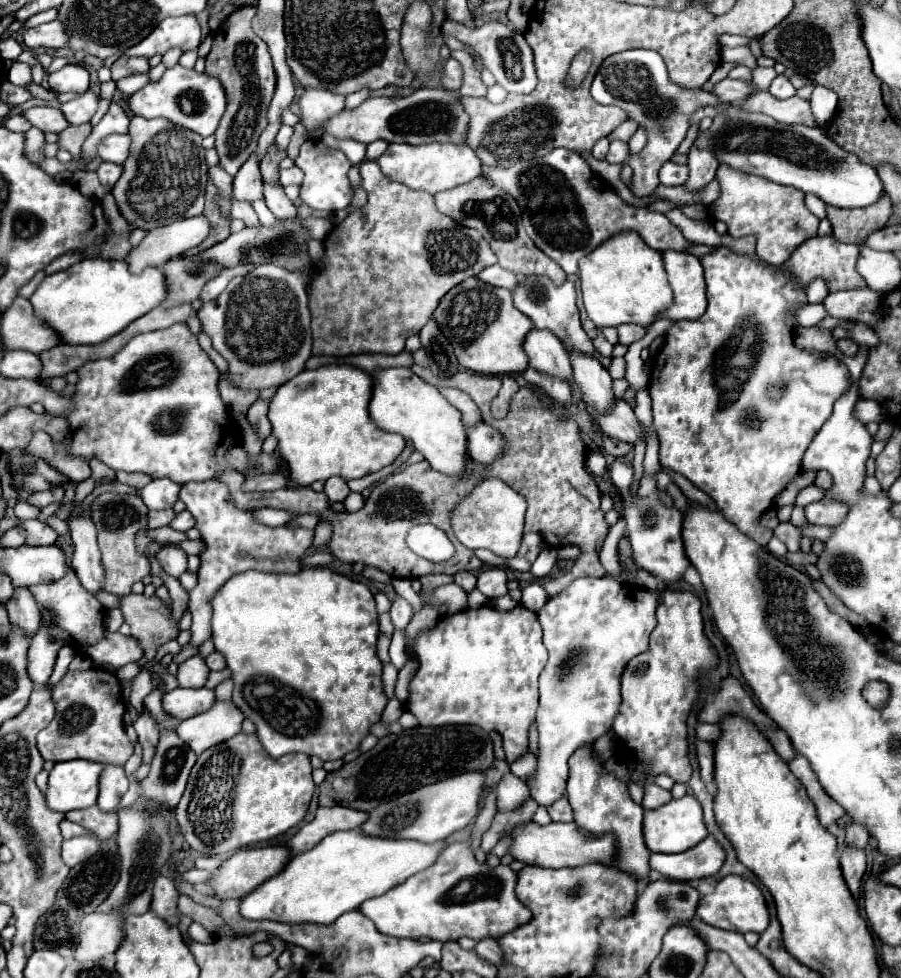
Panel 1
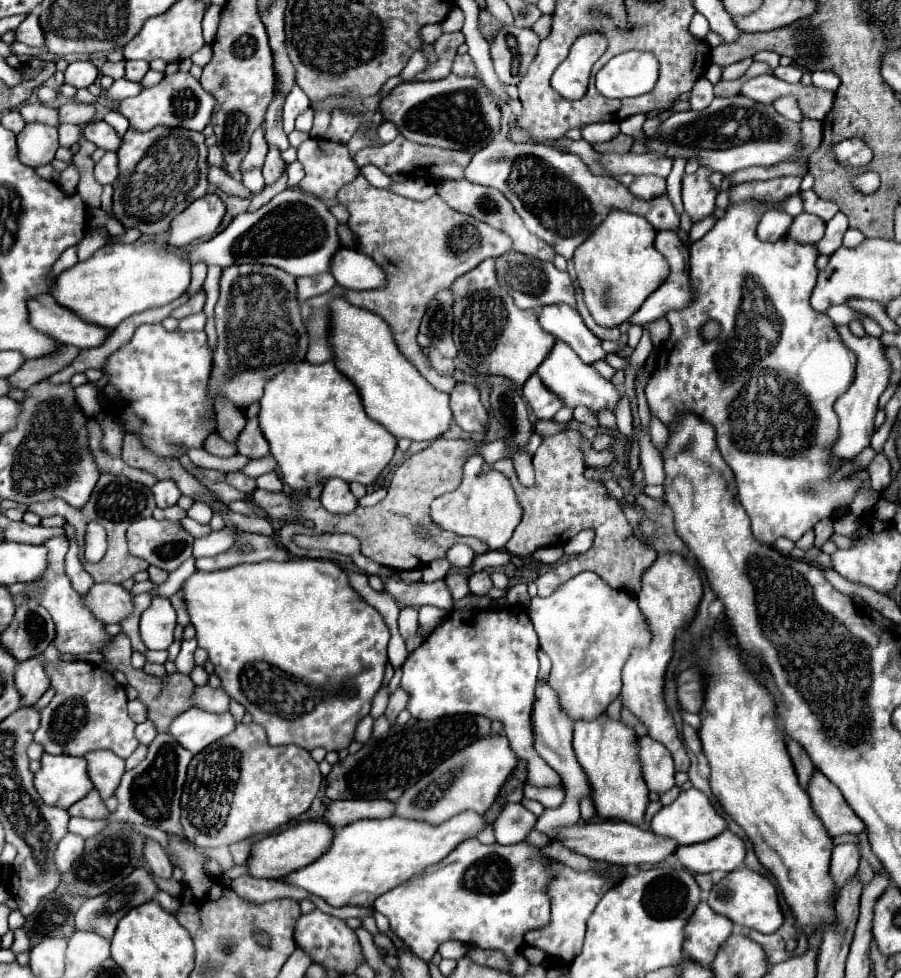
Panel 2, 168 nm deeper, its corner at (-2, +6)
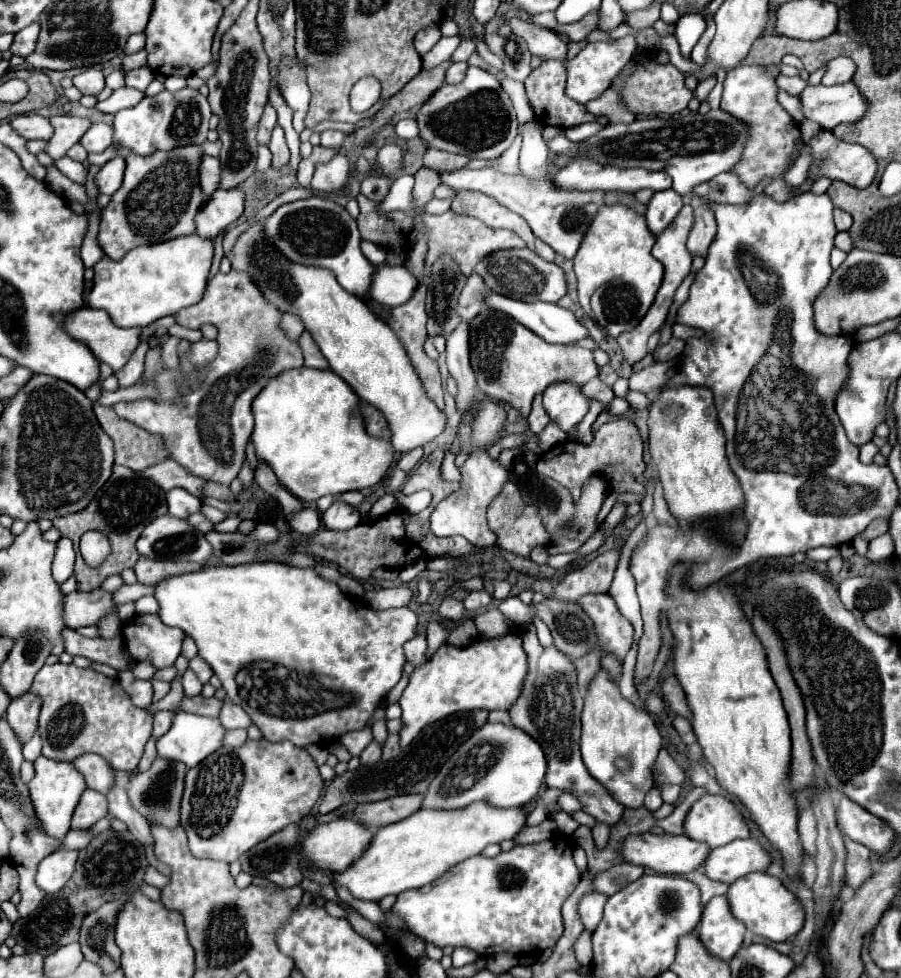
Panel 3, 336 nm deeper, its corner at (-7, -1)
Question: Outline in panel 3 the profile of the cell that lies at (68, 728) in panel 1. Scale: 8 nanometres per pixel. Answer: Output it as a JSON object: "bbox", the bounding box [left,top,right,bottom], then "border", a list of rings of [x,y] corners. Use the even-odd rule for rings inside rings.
{"bbox":[31,663,153,769],"border":[[[55,663],[37,671],[31,693],[43,701],[37,729],[43,741],[41,755],[55,761],[71,761],[83,753],[97,753],[113,769],[137,769],[143,747],[151,737],[153,715],[131,703],[119,679],[109,679],[93,669]]]}

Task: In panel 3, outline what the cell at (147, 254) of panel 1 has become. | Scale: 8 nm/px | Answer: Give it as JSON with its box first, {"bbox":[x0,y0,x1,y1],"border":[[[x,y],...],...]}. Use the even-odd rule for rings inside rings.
{"bbox":[197,189,245,237],"border":[[[217,189],[211,199],[203,205],[203,209],[197,213],[197,233],[201,237],[217,237],[219,231],[223,231],[229,223],[241,217],[245,205],[245,191],[235,189]]]}

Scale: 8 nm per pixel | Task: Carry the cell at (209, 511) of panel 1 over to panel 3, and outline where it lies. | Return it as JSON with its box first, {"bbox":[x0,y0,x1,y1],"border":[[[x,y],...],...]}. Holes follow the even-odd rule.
{"bbox":[181,669,201,697],"border":[[[191,669],[185,671],[181,683],[183,683],[183,689],[185,689],[185,697],[193,697],[193,695],[201,693],[201,681],[197,679],[197,675]]]}

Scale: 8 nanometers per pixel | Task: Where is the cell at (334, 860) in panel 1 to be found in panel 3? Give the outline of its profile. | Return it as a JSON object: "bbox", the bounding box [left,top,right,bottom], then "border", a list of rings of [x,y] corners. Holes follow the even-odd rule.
{"bbox":[333,801,527,901],"border":[[[487,801],[471,803],[459,811],[419,809],[411,817],[381,827],[365,855],[349,867],[349,871],[333,875],[339,885],[345,885],[357,899],[379,901],[385,895],[399,895],[407,889],[417,889],[443,877],[453,865],[479,855],[487,845],[513,839],[527,819],[527,807],[493,807]]]}

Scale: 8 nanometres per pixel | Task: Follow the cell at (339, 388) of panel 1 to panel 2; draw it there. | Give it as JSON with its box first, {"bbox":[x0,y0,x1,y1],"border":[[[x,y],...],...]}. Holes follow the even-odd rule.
{"bbox":[258,362,398,492],"border":[[[300,362],[276,374],[264,388],[258,418],[264,438],[270,444],[270,452],[280,466],[282,480],[292,490],[302,492],[318,482],[326,482],[328,478],[342,478],[346,482],[360,482],[364,486],[372,484],[392,460],[398,442],[392,432],[366,416],[358,388],[336,368],[334,362],[324,362],[318,366],[310,362]]]}

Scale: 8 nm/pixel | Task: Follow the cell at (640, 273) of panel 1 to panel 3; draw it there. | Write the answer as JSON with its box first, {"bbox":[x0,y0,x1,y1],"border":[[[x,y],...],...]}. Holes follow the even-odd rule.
{"bbox":[573,205,663,337],"border":[[[603,205],[589,223],[587,233],[583,235],[581,247],[573,257],[575,275],[579,281],[579,303],[589,317],[595,317],[593,311],[599,309],[605,311],[603,315],[611,315],[607,319],[595,319],[595,323],[601,325],[609,337],[617,337],[625,331],[631,331],[645,317],[647,309],[655,301],[657,289],[663,281],[663,265],[651,255],[653,243],[655,237],[647,229],[645,215],[639,215],[637,211],[625,205]],[[615,279],[623,285],[623,301],[619,301],[619,307],[601,305],[593,309],[591,307],[593,293],[601,285]]]}

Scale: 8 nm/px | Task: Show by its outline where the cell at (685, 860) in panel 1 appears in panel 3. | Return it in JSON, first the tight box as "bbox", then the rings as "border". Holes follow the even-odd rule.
{"bbox":[701,839,771,883],"border":[[[735,839],[709,853],[709,859],[701,867],[707,877],[723,883],[735,883],[737,879],[761,871],[771,865],[771,855],[755,839]]]}

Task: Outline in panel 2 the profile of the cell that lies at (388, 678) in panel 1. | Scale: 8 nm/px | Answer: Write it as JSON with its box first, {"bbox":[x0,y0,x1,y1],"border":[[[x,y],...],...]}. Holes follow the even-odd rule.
{"bbox":[370,686,390,718],"border":[[[382,686],[382,688],[378,690],[378,694],[376,694],[374,702],[372,702],[372,712],[370,712],[370,716],[372,716],[372,718],[378,718],[378,716],[382,716],[382,714],[384,714],[384,710],[386,710],[386,706],[388,706],[388,696],[390,696],[388,688],[386,688],[386,686]]]}

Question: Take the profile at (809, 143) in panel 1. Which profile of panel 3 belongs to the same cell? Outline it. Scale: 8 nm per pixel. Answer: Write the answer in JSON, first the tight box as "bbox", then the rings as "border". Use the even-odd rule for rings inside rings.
{"bbox":[553,109,747,197],"border":[[[721,109],[717,111],[709,111],[709,113],[689,113],[687,117],[653,117],[653,119],[637,119],[633,123],[617,123],[617,125],[605,125],[597,135],[581,141],[581,151],[575,157],[567,157],[567,155],[557,155],[553,159],[553,167],[561,169],[567,167],[573,159],[577,157],[589,157],[601,165],[613,165],[613,167],[623,167],[623,169],[631,169],[631,167],[641,167],[647,171],[663,171],[673,179],[673,189],[681,195],[687,197],[691,195],[691,189],[699,183],[711,181],[715,175],[719,175],[721,171],[729,171],[733,167],[733,163],[737,163],[743,145],[747,139],[747,131],[745,125],[737,119],[733,119],[731,115],[723,115]]]}

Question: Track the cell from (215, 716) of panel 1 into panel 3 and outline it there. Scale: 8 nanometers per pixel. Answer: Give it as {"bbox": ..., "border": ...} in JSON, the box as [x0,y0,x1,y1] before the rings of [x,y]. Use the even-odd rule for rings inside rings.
{"bbox":[157,711,225,767],"border":[[[179,711],[171,729],[157,739],[157,755],[195,767],[223,745],[223,735],[225,729],[219,719]]]}

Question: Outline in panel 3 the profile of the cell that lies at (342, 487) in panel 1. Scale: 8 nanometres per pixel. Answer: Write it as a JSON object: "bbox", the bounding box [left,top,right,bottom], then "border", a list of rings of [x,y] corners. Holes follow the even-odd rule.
{"bbox":[323,501,361,531],"border":[[[335,501],[325,513],[323,513],[323,519],[327,529],[333,529],[333,531],[347,531],[355,525],[361,523],[361,515],[355,507],[343,503],[343,501]]]}

